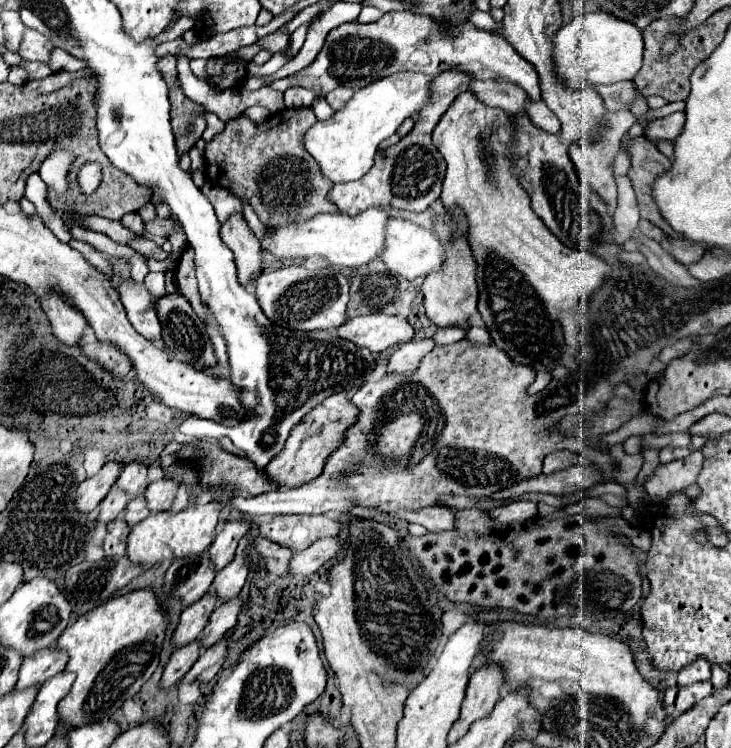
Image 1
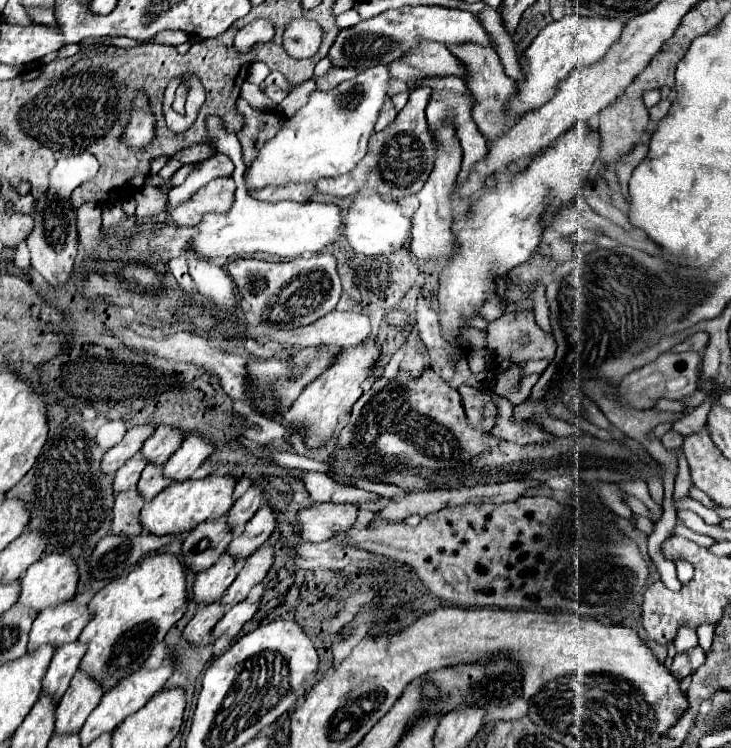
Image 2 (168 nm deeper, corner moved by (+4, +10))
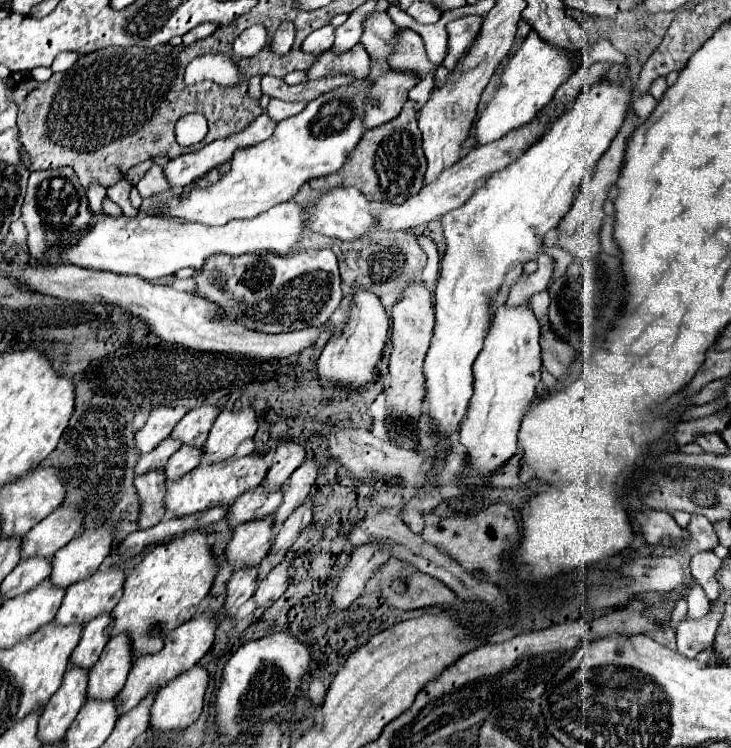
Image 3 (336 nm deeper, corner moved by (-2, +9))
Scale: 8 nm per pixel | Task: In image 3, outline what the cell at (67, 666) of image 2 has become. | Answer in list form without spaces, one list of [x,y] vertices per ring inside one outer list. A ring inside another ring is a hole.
[[[103,613],[99,617],[91,619],[91,623],[85,625],[83,637],[81,637],[79,645],[75,647],[75,651],[71,655],[71,665],[79,665],[79,667],[85,667],[85,669],[95,665],[95,661],[99,659],[103,647],[109,641],[107,627],[113,625],[111,621],[113,621],[111,613]]]

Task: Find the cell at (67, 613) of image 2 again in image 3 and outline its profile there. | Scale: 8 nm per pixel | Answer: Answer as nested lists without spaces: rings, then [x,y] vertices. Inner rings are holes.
[[[117,565],[97,569],[91,577],[67,587],[67,595],[55,615],[55,623],[89,623],[95,615],[109,613],[123,595],[125,571]]]

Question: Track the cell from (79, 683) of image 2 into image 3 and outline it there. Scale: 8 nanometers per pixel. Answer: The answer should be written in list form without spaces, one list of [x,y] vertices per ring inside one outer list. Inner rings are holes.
[[[119,633],[109,639],[99,661],[89,673],[89,699],[113,699],[121,689],[133,665],[131,637]]]

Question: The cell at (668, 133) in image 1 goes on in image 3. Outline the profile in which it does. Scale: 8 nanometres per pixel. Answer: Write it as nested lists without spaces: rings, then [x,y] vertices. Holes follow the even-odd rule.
[[[645,93],[645,95],[641,95],[641,97],[635,101],[633,111],[635,111],[635,115],[643,121],[643,119],[647,119],[647,117],[651,115],[651,111],[655,109],[655,105],[657,105],[657,101],[655,101],[649,93]]]

